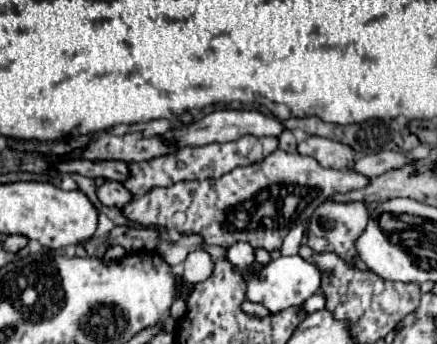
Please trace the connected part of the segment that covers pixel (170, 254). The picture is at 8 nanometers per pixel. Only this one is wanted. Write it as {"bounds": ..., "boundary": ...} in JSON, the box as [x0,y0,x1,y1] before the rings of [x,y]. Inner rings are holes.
{"bounds":[159,235,201,265],"boundary":[[[183,235],[183,239],[181,239],[181,243],[177,243],[177,245],[167,245],[167,243],[161,243],[159,245],[159,253],[161,253],[161,257],[169,263],[169,265],[177,265],[177,263],[183,263],[185,261],[185,257],[187,257],[187,253],[191,251],[191,245],[193,243],[197,243],[199,247],[201,247],[201,237],[197,237],[197,235]]]}

